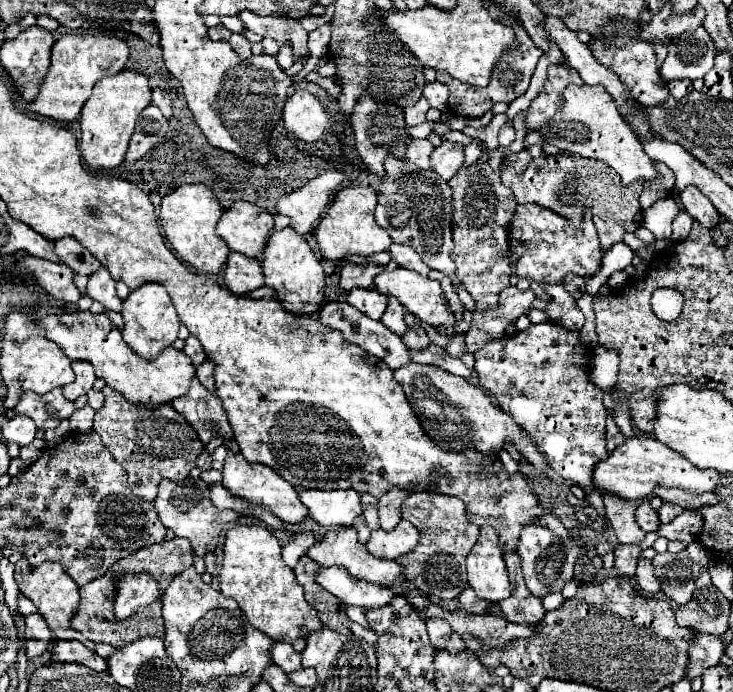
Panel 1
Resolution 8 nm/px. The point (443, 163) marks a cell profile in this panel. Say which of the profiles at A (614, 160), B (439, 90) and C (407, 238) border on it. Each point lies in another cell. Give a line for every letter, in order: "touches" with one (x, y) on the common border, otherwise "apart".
A: apart
B: apart
C: touches (439, 175)

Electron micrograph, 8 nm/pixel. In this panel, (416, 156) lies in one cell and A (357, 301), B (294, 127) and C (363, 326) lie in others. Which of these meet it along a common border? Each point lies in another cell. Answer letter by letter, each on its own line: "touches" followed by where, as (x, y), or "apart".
A: apart
B: apart
C: apart

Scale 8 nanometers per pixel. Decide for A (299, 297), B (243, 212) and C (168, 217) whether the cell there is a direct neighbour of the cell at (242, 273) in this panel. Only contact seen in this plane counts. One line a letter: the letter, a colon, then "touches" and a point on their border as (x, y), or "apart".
A: touches (262, 271)
B: touches (244, 254)
C: touches (225, 262)

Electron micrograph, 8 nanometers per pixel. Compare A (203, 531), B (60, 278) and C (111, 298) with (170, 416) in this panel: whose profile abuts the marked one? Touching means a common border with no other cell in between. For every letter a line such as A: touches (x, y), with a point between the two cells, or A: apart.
A: touches (171, 480)
B: apart
C: apart

